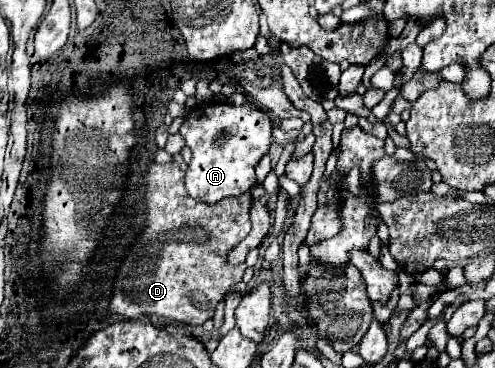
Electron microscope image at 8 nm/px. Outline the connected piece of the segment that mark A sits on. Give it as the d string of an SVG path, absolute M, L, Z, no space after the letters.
M210 102L194 108L186 122L180 128L180 134L184 136L188 148L192 150L192 162L186 172L186 190L194 200L202 200L208 204L216 204L222 198L228 196L240 196L246 190L250 190L256 184L256 174L254 168L260 162L264 154L268 154L268 148L272 144L272 122L266 112L252 104L244 106L234 106L234 104L224 104L224 102Z

